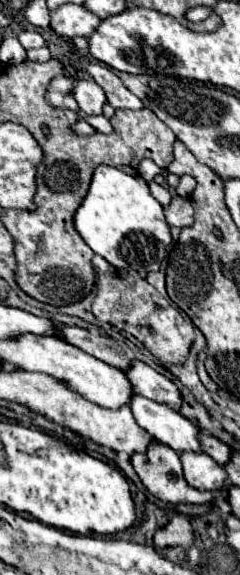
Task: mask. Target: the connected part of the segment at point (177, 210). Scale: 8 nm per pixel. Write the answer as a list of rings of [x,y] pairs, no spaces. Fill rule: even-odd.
[[[174,197],[170,207],[164,207],[164,213],[166,213],[166,219],[172,227],[190,227],[194,223],[194,217],[192,217],[192,205],[188,199],[184,197]]]

